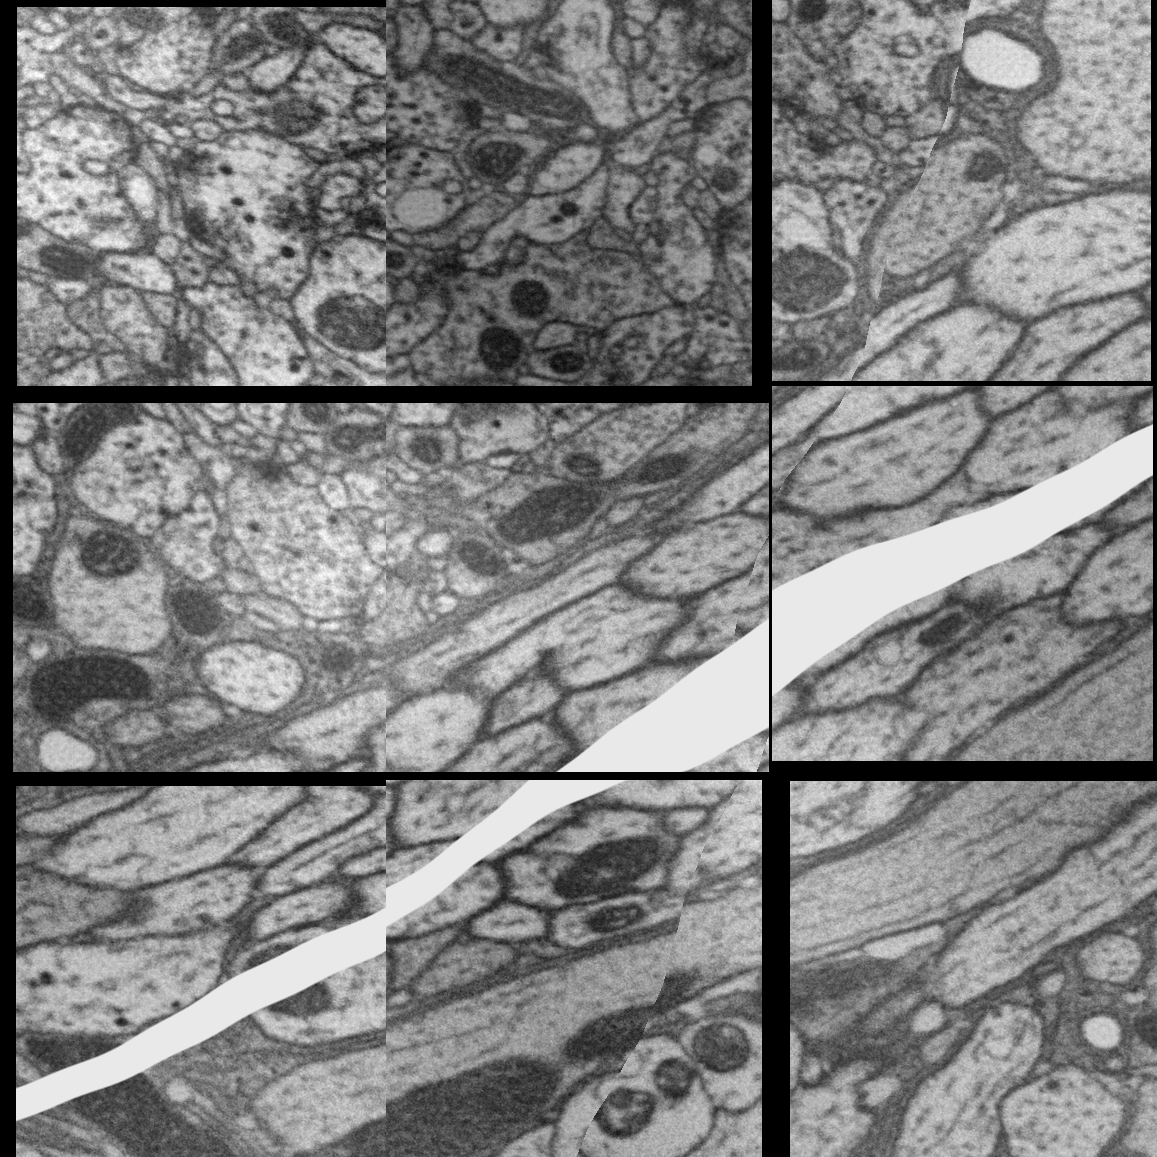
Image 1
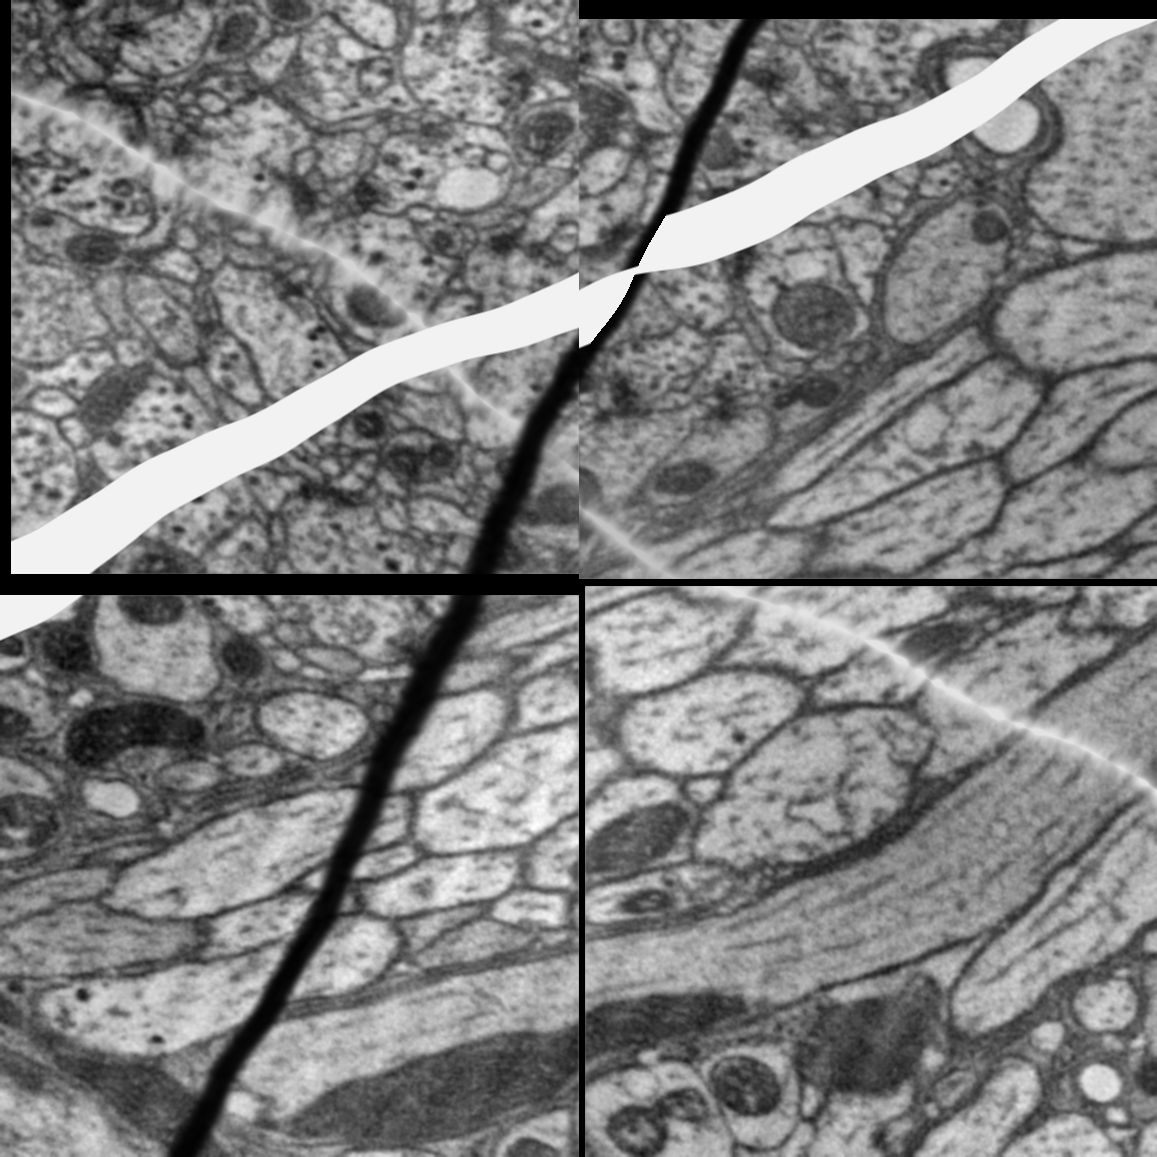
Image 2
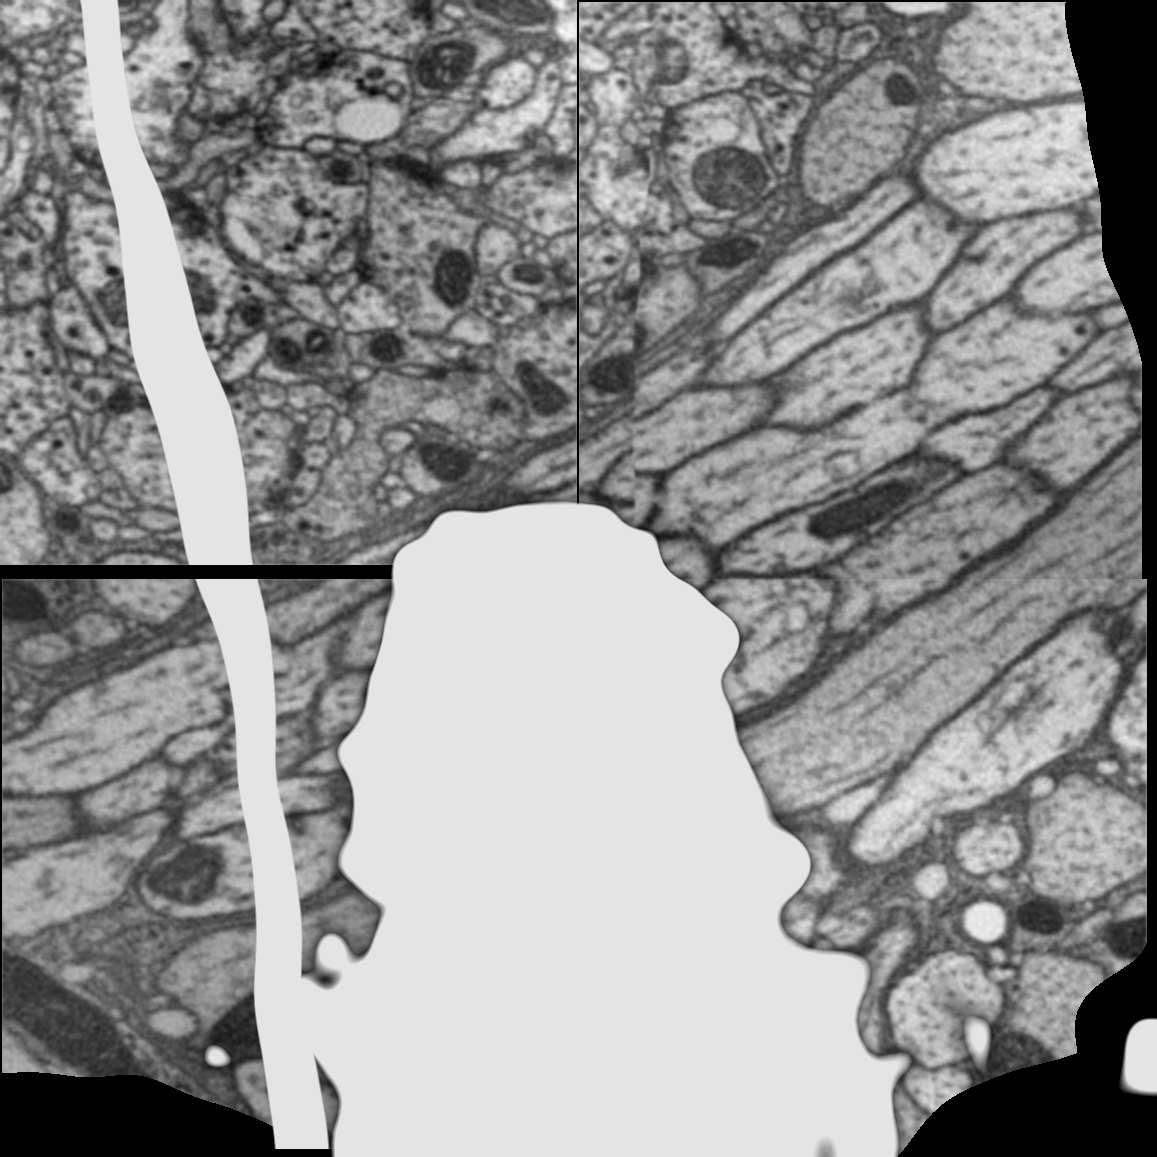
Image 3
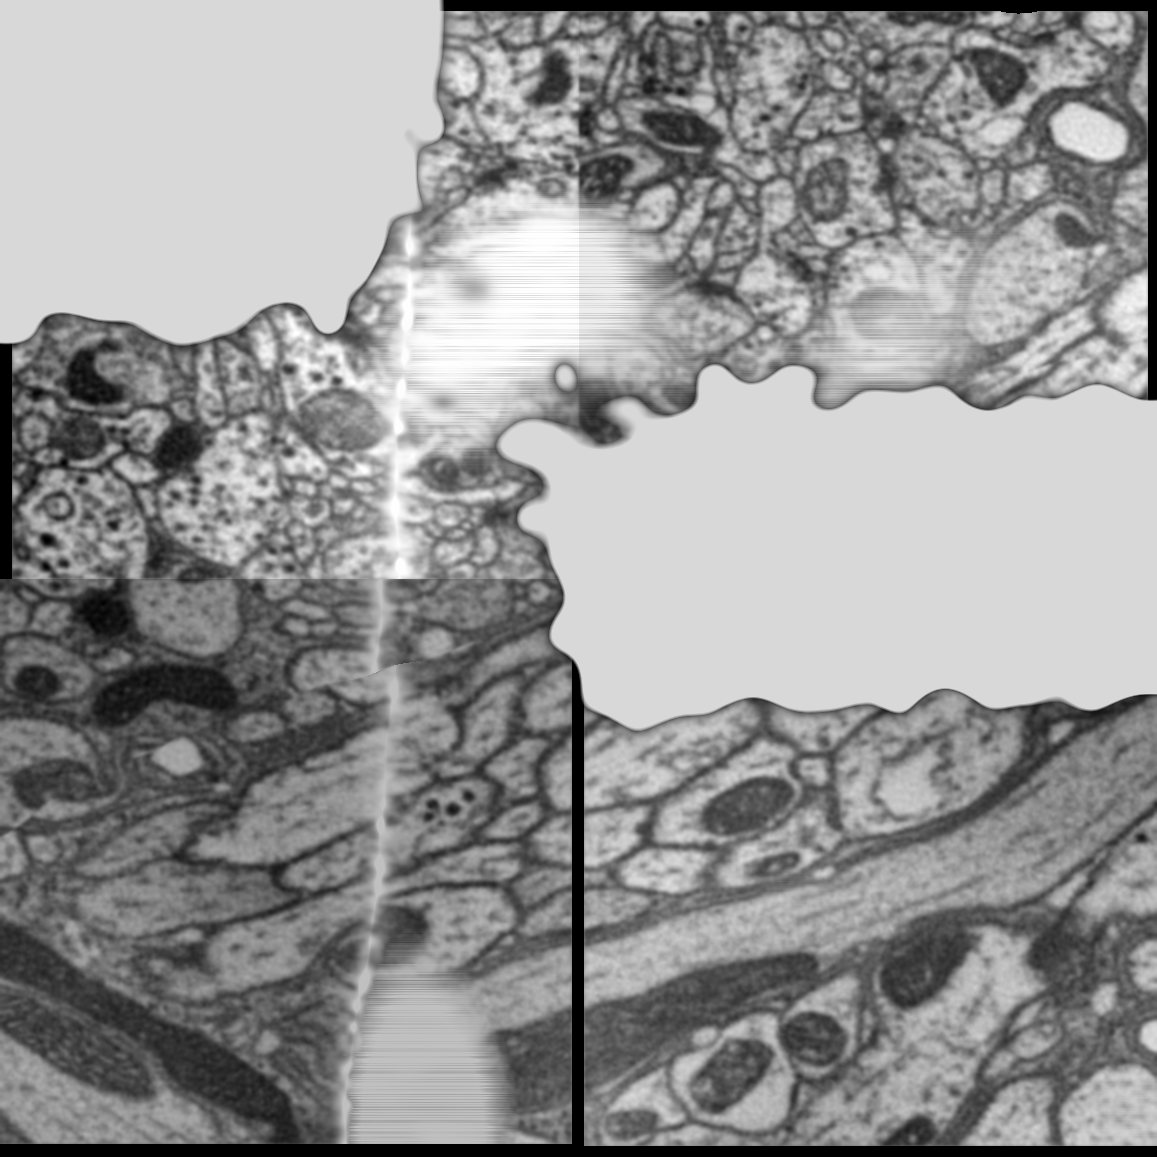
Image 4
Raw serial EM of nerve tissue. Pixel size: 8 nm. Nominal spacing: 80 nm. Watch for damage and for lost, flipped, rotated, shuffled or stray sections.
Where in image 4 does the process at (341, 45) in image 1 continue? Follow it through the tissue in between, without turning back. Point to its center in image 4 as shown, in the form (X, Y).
(453, 67)

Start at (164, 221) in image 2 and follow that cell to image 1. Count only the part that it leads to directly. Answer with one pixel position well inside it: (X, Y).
(139, 188)

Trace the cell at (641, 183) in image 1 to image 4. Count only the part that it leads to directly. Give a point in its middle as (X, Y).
(703, 251)

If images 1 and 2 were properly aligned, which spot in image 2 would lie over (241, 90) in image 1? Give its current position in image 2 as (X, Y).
(244, 66)

